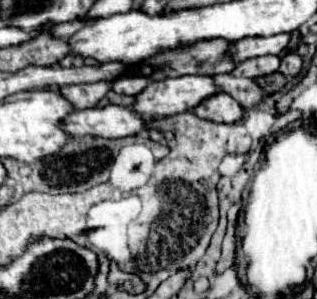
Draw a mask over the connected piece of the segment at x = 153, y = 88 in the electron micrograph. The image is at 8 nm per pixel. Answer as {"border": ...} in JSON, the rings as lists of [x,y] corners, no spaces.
{"border":[[[181,75],[165,81],[151,81],[145,91],[137,95],[137,113],[143,117],[167,117],[183,111],[193,111],[201,101],[221,93],[213,77]]]}

